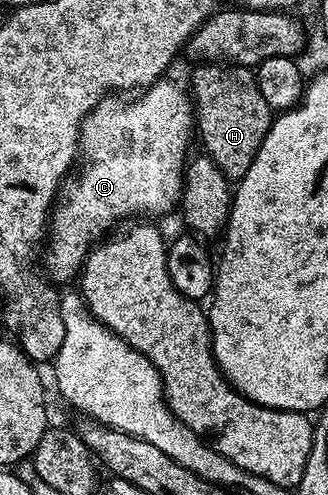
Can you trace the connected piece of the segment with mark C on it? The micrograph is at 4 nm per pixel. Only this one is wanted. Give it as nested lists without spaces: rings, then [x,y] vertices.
[[[166,82],[153,83],[137,97],[127,98],[127,103],[122,97],[101,99],[86,115],[78,176],[76,171],[61,188],[50,213],[44,267],[51,280],[77,280],[91,247],[123,221],[162,215],[179,206],[186,164],[192,155],[190,138],[196,135],[196,116],[191,96]]]

